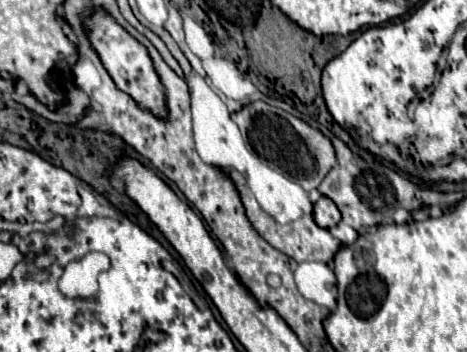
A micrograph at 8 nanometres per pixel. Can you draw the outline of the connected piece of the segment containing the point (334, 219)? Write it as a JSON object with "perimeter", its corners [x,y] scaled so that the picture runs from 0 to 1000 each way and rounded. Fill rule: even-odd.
{"perimeter":[[[685,557],[685,568],[672,580],[672,625],[685,648],[711,648],[728,631],[728,602],[707,563]]]}

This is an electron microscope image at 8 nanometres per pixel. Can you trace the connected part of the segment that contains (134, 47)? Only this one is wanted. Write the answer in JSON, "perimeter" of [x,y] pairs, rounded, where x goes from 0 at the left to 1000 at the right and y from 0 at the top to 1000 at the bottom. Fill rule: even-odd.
{"perimeter":[[[206,34],[184,57],[184,80],[197,131],[206,136],[206,148],[214,153],[214,170],[223,182],[223,193],[236,205],[240,227],[248,233],[248,244],[257,256],[266,256],[270,267],[278,267],[304,307],[325,313],[338,330],[355,324],[355,290],[351,290],[351,256],[347,256],[347,233],[338,222],[338,210],[330,210],[330,188],[321,176],[321,159],[313,153],[313,136],[283,108],[261,74],[253,74],[236,45]]]}

